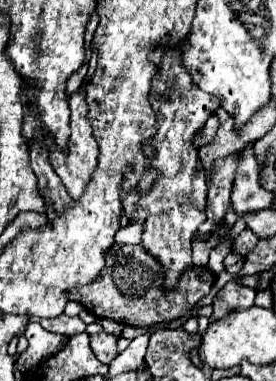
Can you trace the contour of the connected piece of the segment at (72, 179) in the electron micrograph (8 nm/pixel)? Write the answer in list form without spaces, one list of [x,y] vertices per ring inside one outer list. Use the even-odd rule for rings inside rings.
[[[78,90],[70,96],[70,128],[72,128],[72,136],[70,136],[70,150],[68,154],[62,154],[58,150],[54,150],[54,154],[50,154],[50,162],[52,168],[56,170],[56,174],[60,176],[62,184],[66,186],[68,194],[72,196],[72,200],[76,202],[78,198],[82,198],[94,170],[96,170],[96,162],[98,162],[98,144],[92,136],[92,130],[86,122],[86,114],[88,114],[88,104],[84,100],[84,90]]]

